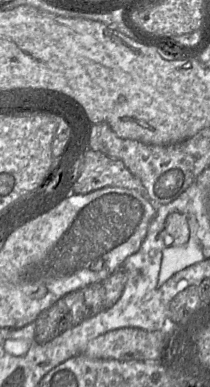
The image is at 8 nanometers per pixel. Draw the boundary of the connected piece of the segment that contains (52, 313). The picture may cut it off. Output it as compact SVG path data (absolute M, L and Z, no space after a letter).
M58 300L43 311L34 323L35 339L38 343L48 343L70 329L70 313L64 300Z

